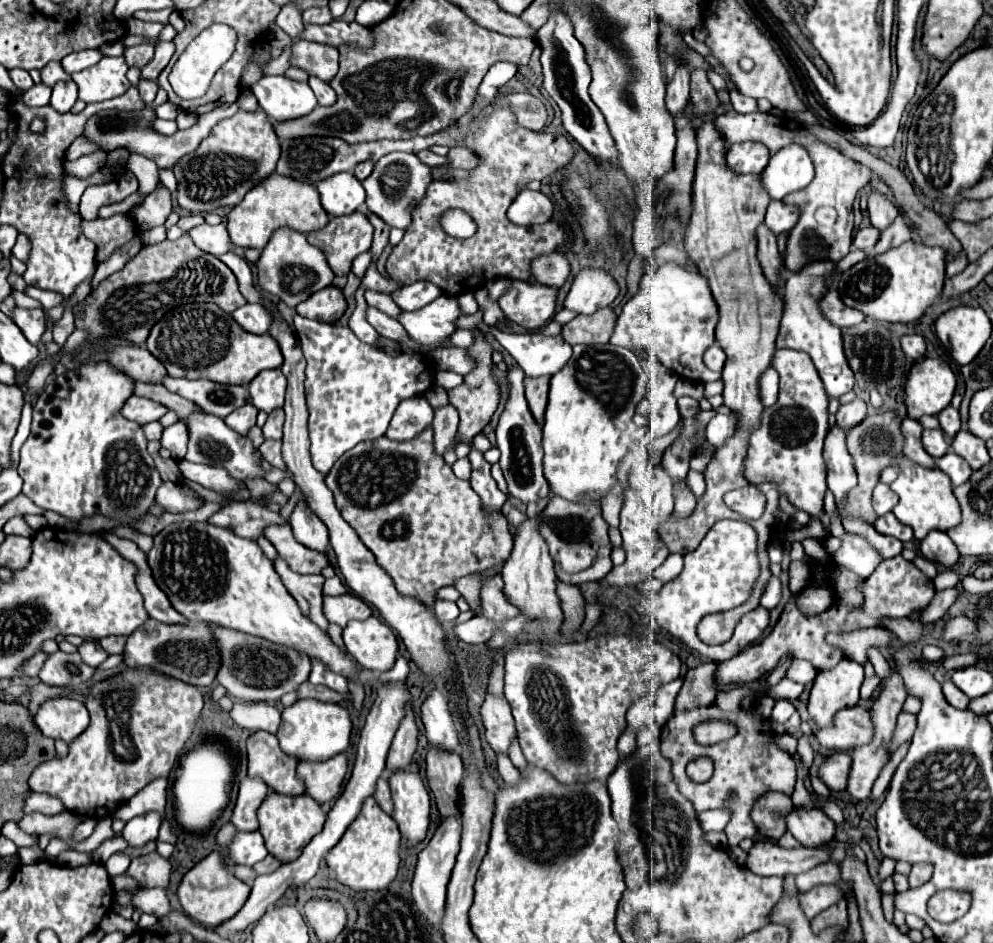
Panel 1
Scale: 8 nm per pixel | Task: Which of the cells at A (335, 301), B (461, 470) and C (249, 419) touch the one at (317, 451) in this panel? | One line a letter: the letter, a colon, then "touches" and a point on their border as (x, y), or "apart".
A: touches (315, 318)
B: apart
C: apart

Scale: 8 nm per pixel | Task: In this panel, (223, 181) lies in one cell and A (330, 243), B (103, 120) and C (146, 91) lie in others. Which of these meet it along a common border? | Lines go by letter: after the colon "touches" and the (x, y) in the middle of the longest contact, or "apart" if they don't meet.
A: apart
B: touches (207, 136)
C: apart

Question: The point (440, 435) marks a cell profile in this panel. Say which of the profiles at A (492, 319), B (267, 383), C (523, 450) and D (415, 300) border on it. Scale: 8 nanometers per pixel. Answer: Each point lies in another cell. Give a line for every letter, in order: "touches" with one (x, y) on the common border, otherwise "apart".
A: apart
B: apart
C: apart
D: apart

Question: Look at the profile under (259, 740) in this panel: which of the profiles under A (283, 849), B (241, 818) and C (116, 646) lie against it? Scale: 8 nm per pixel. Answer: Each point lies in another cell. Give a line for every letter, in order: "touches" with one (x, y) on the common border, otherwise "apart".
A: touches (286, 794)
B: touches (261, 779)
C: apart

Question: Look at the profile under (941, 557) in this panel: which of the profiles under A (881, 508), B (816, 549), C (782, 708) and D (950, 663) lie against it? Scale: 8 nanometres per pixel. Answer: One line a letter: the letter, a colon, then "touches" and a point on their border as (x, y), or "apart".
A: apart
B: apart
C: apart
D: apart

